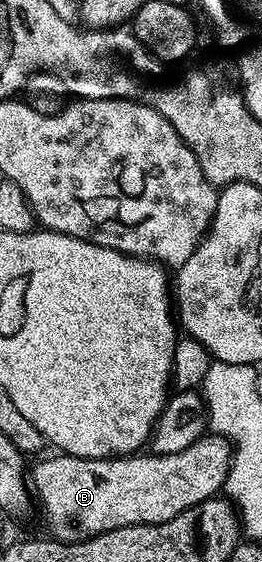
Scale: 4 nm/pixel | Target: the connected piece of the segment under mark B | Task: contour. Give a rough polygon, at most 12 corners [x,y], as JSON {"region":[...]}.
{"region":[[231,444],[30,468],[62,542],[164,523],[224,490]]}

